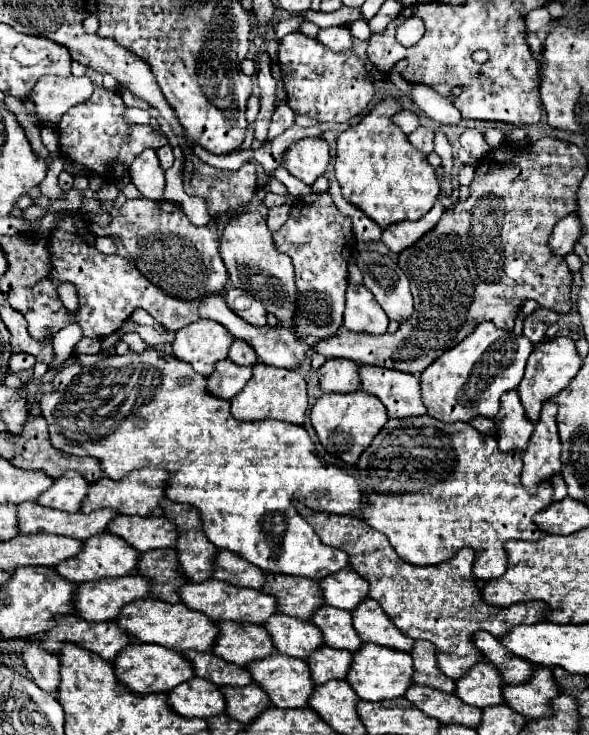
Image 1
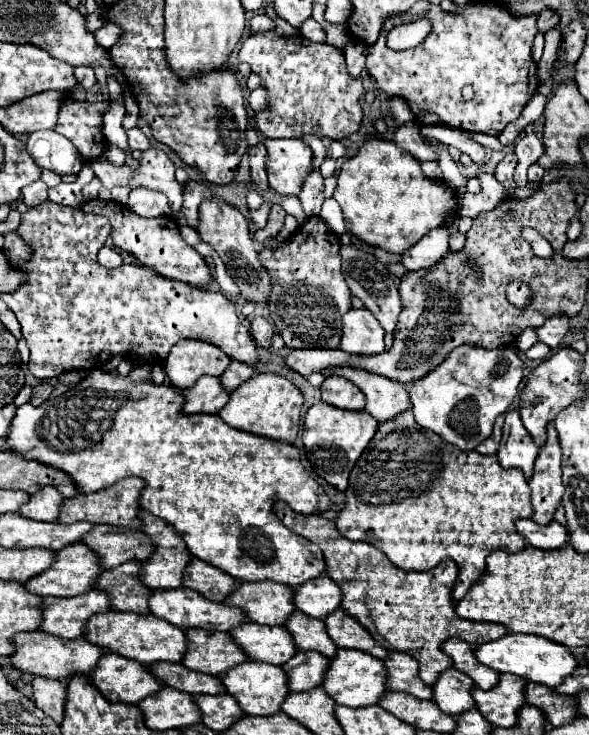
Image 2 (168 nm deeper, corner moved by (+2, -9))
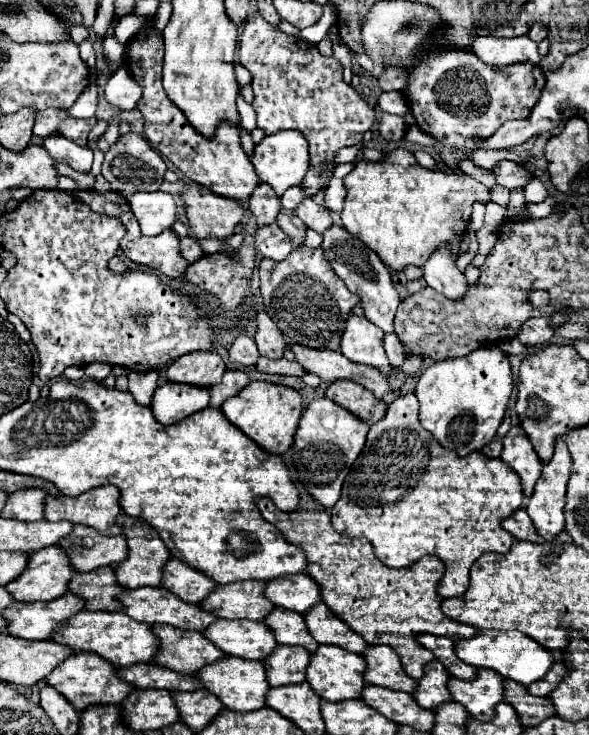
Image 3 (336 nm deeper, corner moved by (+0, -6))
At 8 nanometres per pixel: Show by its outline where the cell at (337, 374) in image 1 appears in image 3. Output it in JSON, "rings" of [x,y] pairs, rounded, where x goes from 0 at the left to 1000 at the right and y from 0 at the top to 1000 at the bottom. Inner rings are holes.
{"rings":[[[572,517],[559,522],[552,539],[623,577],[637,577],[657,561],[657,550],[650,544],[637,541],[633,533],[623,533],[623,528],[596,517]]]}

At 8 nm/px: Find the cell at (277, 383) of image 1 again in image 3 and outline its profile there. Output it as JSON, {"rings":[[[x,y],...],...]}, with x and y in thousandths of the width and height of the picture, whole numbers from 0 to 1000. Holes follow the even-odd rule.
{"rings":[[[426,520],[423,525],[413,528],[413,533],[382,544],[375,561],[389,569],[392,577],[399,577],[413,590],[419,590],[430,601],[436,601],[440,610],[447,610],[457,618],[477,620],[497,604],[497,593],[514,561],[514,541],[508,539],[504,531],[487,525],[470,525],[457,520]]]}

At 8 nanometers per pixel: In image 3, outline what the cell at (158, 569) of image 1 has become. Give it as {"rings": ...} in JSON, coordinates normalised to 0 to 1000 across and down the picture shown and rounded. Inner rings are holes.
{"rings":[[[188,770],[148,781],[127,781],[117,792],[121,808],[144,816],[148,830],[205,830],[199,811],[212,803],[199,795]]]}

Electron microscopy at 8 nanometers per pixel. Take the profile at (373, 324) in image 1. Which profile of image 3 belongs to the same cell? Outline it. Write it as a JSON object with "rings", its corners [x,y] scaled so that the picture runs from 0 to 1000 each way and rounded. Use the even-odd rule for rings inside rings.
{"rings":[[[596,427],[589,435],[589,446],[579,457],[576,479],[603,495],[620,495],[650,503],[654,498],[660,498],[660,490],[650,476],[650,457],[654,452],[620,435],[620,430],[610,433]]]}

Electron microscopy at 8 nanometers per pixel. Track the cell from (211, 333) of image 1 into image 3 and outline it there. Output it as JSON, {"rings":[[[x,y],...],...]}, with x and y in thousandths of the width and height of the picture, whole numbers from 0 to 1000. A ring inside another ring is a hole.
{"rings":[[[338,476],[338,479],[324,479],[297,490],[284,501],[284,517],[324,522],[338,528],[358,528],[372,522],[382,503],[385,503],[382,493],[368,479]]]}

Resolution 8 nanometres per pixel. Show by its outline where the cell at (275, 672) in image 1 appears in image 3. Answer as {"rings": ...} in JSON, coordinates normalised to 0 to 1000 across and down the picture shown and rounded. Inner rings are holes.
{"rings":[[[379,893],[375,898],[368,898],[355,906],[345,906],[331,920],[341,925],[345,936],[351,936],[362,947],[368,947],[375,952],[375,958],[396,969],[426,969],[426,966],[447,963],[450,944],[460,936],[453,928],[453,920],[450,920],[447,901],[399,895],[399,893]]]}

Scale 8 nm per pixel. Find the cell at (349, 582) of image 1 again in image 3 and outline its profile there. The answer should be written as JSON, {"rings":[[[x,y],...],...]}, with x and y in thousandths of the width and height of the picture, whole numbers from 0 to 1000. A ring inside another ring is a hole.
{"rings":[[[511,778],[501,784],[474,784],[474,789],[457,789],[450,811],[474,827],[514,835],[531,822],[545,819],[545,800],[531,786]]]}

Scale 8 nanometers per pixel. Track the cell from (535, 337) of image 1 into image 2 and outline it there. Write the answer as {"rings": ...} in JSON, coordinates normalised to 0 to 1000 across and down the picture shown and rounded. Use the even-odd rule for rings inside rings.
{"rings":[[[935,431],[925,437],[922,445],[912,445],[912,459],[919,467],[932,469],[932,472],[946,472],[956,461],[956,456],[963,453],[966,448],[966,434],[963,431]]]}

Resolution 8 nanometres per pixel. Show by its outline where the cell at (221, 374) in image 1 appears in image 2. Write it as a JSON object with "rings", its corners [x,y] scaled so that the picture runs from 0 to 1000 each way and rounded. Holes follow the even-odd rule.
{"rings":[[[345,510],[324,529],[314,529],[314,562],[372,562],[389,546],[389,532],[375,527],[372,513]]]}

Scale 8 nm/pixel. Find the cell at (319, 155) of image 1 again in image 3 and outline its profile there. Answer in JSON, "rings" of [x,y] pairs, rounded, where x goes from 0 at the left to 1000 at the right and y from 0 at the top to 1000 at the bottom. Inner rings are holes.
{"rings":[[[480,177],[470,182],[450,185],[440,196],[433,196],[430,210],[426,210],[426,220],[430,220],[433,234],[443,242],[443,248],[457,250],[470,267],[480,267],[487,256],[511,250],[511,245],[525,229],[521,190],[511,180],[501,180],[501,177]]]}

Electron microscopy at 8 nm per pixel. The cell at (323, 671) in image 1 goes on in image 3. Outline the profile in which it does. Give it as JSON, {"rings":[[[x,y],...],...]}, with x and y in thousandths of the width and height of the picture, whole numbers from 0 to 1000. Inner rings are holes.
{"rings":[[[470,879],[460,893],[447,898],[453,928],[460,933],[484,933],[484,931],[508,931],[518,925],[518,909],[525,903],[528,890],[518,882],[494,882],[494,879]]]}

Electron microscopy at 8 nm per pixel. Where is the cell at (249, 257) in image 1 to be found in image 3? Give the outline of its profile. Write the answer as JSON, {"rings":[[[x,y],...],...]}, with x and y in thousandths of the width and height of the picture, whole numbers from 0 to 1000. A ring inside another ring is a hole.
{"rings":[[[345,253],[307,259],[317,307],[331,324],[385,324],[413,294],[413,280],[399,272],[362,264]]]}

